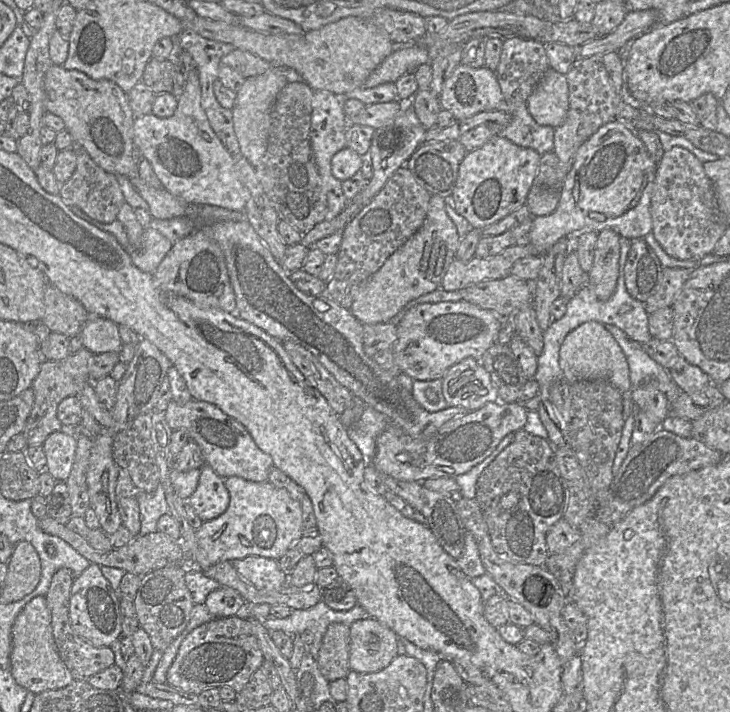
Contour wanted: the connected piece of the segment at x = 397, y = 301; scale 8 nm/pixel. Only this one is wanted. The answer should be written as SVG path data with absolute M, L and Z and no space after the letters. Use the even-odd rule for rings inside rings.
M431 195L422 226L360 288L350 307L362 324L388 323L408 302L438 289L460 243L457 228L445 210L445 199Z

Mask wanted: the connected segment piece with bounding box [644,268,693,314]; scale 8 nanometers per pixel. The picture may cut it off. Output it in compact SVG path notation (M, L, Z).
M663 268L663 275L658 289L644 303L647 314L652 314L665 307L672 308L675 298L682 290L692 270L686 268Z

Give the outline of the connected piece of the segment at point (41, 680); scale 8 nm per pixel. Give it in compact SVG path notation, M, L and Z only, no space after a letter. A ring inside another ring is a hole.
M36 596L29 601L13 623L10 672L19 685L34 694L64 688L74 680L57 651L45 596Z

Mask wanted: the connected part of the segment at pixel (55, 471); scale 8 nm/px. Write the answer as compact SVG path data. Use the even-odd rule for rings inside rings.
M56 431L46 438L42 446L46 456L46 470L56 481L65 482L76 454L76 436Z

